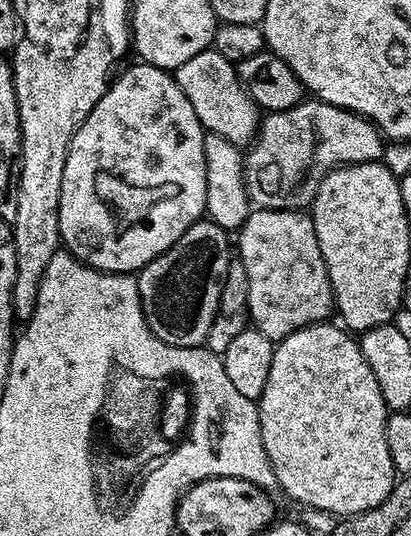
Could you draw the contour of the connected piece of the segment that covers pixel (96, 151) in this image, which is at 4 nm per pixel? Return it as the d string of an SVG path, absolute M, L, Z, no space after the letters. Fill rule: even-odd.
M139 64L132 66L120 79L113 81L104 91L102 100L94 104L90 116L74 132L70 140L70 148L66 152L66 168L62 168L62 200L58 208L58 224L60 225L60 241L63 249L95 270L105 270L108 274L135 275L150 260L154 260L162 252L166 252L195 222L201 221L205 213L206 202L206 156L203 154L203 138L206 133L203 124L198 120L190 100L186 100L186 92L178 88L175 77L167 70L159 70L157 66Z

